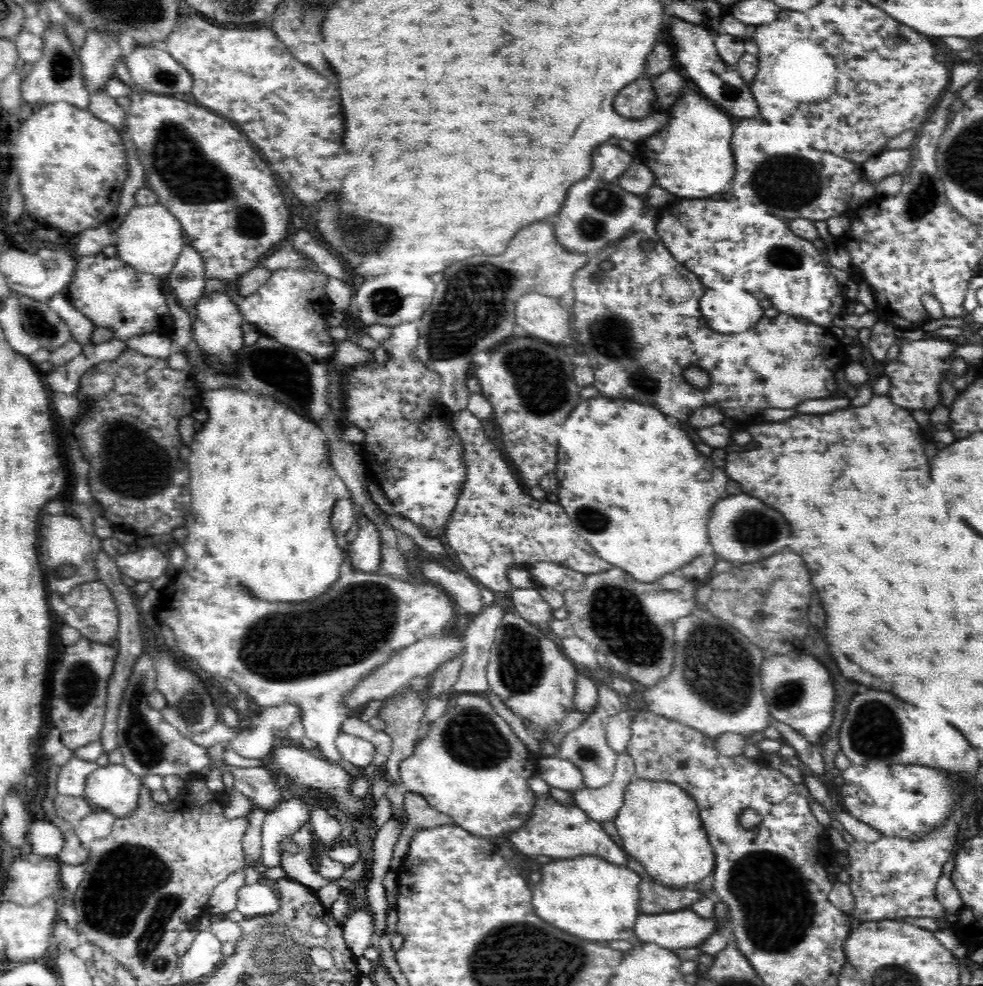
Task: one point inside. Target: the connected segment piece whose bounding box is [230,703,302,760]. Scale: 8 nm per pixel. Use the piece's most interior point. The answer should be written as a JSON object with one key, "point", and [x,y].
{"point":[257,740]}

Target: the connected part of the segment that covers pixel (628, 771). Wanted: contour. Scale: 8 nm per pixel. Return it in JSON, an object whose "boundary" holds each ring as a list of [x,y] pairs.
{"boundary":[[[627,752],[618,755],[611,781],[598,788],[568,790],[574,802],[588,813],[593,821],[608,822],[616,818],[623,805],[624,791],[629,782],[638,778],[636,765]]]}

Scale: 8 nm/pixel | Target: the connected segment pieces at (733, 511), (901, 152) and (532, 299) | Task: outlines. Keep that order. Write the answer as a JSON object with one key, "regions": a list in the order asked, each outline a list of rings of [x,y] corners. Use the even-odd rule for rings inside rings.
{"regions":[[[[742,493],[716,502],[708,520],[708,534],[715,555],[734,564],[751,564],[769,558],[790,544],[790,526],[780,512],[762,500]]],[[[913,148],[882,150],[862,163],[865,180],[877,185],[886,176],[906,173],[912,162],[913,153]]],[[[532,292],[516,302],[516,324],[528,336],[560,344],[570,334],[570,311],[558,299]]]]}

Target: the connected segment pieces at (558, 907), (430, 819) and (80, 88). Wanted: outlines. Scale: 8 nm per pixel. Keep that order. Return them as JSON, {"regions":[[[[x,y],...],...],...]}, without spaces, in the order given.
{"regions":[[[[582,854],[579,858],[558,858],[553,859],[552,861],[548,862],[546,866],[542,866],[541,868],[542,872],[542,881],[543,885],[540,890],[544,890],[544,892],[538,892],[538,890],[534,889],[534,898],[531,898],[532,904],[536,906],[534,908],[534,913],[540,917],[540,919],[550,925],[554,925],[555,928],[558,928],[560,930],[564,930],[564,932],[568,933],[568,935],[574,935],[578,936],[584,941],[590,941],[590,942],[598,942],[601,944],[606,944],[607,942],[610,942],[612,940],[622,940],[622,941],[629,941],[636,943],[644,943],[639,941],[639,938],[637,938],[637,935],[635,934],[635,925],[638,921],[639,914],[640,914],[640,900],[639,900],[639,890],[638,885],[640,882],[643,881],[642,878],[638,875],[638,873],[634,872],[628,867],[624,866],[618,866],[617,864],[612,865],[609,864],[609,861],[604,861],[603,859],[597,858],[596,856],[590,855],[590,854]]],[[[408,792],[403,798],[403,808],[406,812],[406,821],[399,836],[398,842],[395,844],[392,860],[390,863],[390,870],[398,871],[400,864],[404,862],[412,836],[420,830],[420,828],[434,828],[434,826],[442,826],[444,824],[452,825],[453,820],[451,816],[438,812],[432,808],[427,800],[421,794],[415,792]]],[[[54,24],[46,32],[43,32],[42,54],[42,58],[33,63],[28,76],[20,85],[23,100],[28,104],[40,106],[62,102],[82,110],[88,109],[90,90],[86,87],[87,84],[83,78],[82,62],[60,24]]]]}

